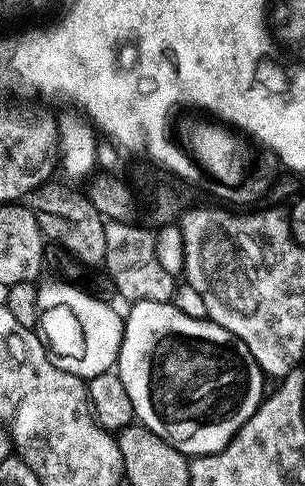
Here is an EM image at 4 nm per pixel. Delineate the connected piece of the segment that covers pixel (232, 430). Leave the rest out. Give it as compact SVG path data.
M137 301L129 309L132 310L128 317L126 313L123 318L124 341L120 344L118 374L129 392L135 420L189 458L221 453L266 396L266 375L258 367L254 355L250 355L246 343L226 331L226 327L182 315L182 311L169 302Z

